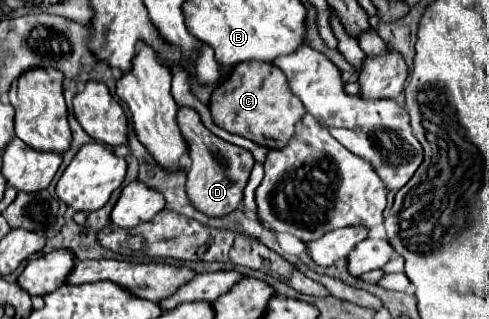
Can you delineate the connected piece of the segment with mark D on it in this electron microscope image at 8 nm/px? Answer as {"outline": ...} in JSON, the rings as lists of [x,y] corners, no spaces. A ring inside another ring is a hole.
{"outline":[[[179,107],[177,125],[179,125],[181,133],[185,135],[189,157],[191,157],[191,167],[187,169],[187,195],[191,199],[191,203],[199,211],[213,215],[213,217],[221,217],[221,215],[235,211],[239,201],[243,199],[243,189],[247,185],[251,167],[255,163],[251,151],[237,147],[233,143],[227,143],[221,137],[213,135],[201,123],[199,113],[193,107]],[[213,153],[217,153],[217,157],[225,157],[225,165],[227,165],[225,169],[221,169],[221,165],[217,165],[217,157],[213,157]]]}

